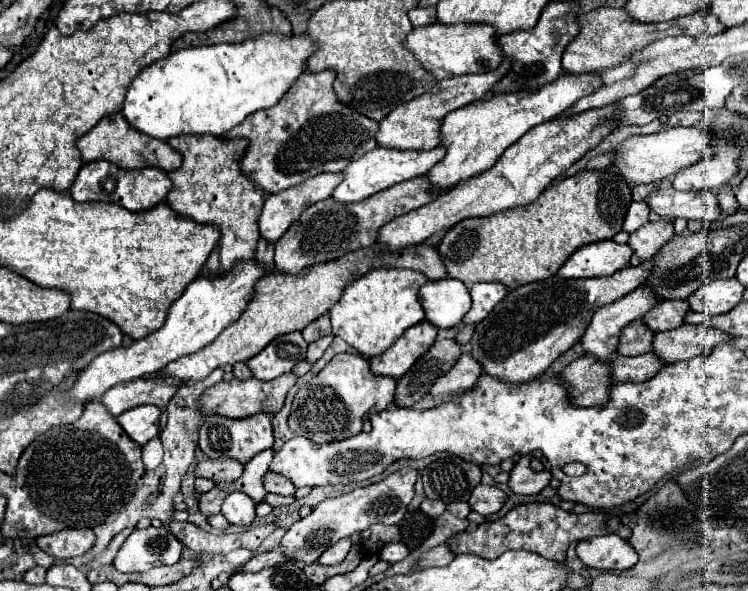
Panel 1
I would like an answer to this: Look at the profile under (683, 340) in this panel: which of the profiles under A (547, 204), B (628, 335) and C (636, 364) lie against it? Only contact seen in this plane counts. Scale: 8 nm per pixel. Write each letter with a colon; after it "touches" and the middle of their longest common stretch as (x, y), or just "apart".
A: apart
B: touches (652, 341)
C: touches (658, 356)

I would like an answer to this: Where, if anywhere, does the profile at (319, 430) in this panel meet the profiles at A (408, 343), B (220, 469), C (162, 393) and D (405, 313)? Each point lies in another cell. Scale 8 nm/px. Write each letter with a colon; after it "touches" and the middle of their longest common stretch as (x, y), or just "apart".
A: touches (379, 374)
B: apart
C: apart
D: touches (363, 355)

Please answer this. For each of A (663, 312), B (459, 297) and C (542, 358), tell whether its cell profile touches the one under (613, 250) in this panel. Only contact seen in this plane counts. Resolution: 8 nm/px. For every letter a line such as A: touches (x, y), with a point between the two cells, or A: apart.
A: apart
B: apart
C: touches (591, 277)

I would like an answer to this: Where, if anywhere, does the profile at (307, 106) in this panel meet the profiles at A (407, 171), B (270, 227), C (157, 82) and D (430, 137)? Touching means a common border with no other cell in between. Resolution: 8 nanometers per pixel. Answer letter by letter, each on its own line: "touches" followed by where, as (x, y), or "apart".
A: touches (360, 157)
B: touches (304, 181)
C: touches (265, 108)
D: touches (376, 135)

